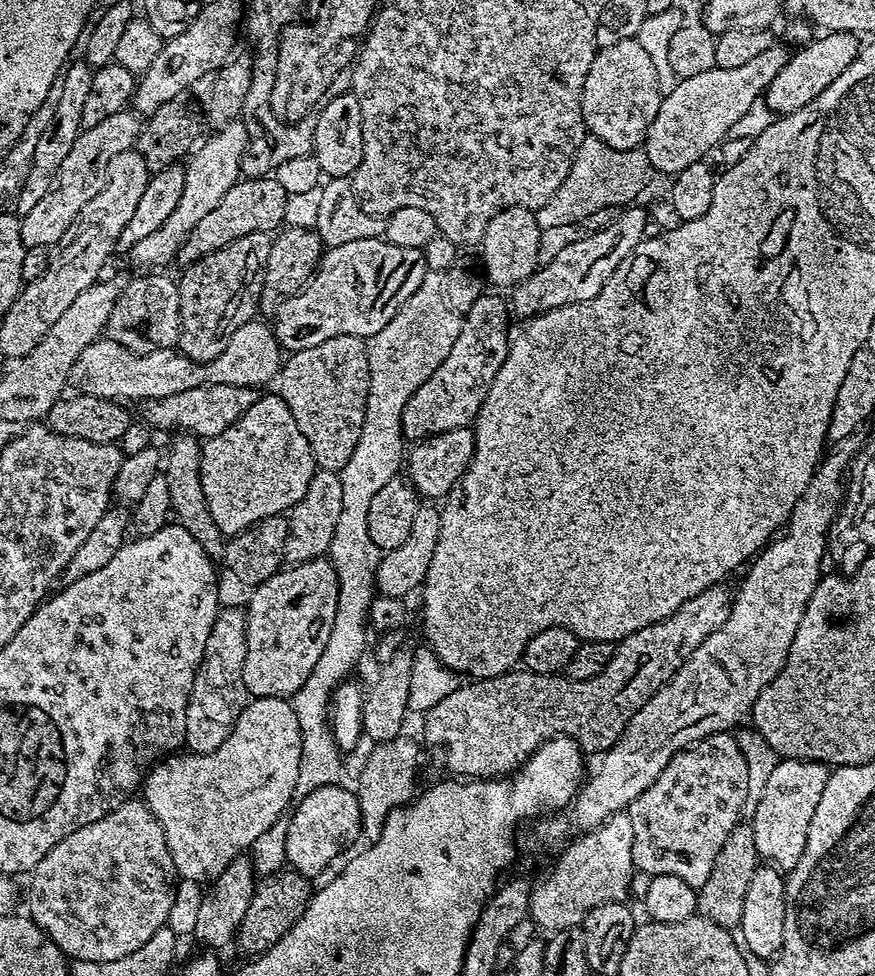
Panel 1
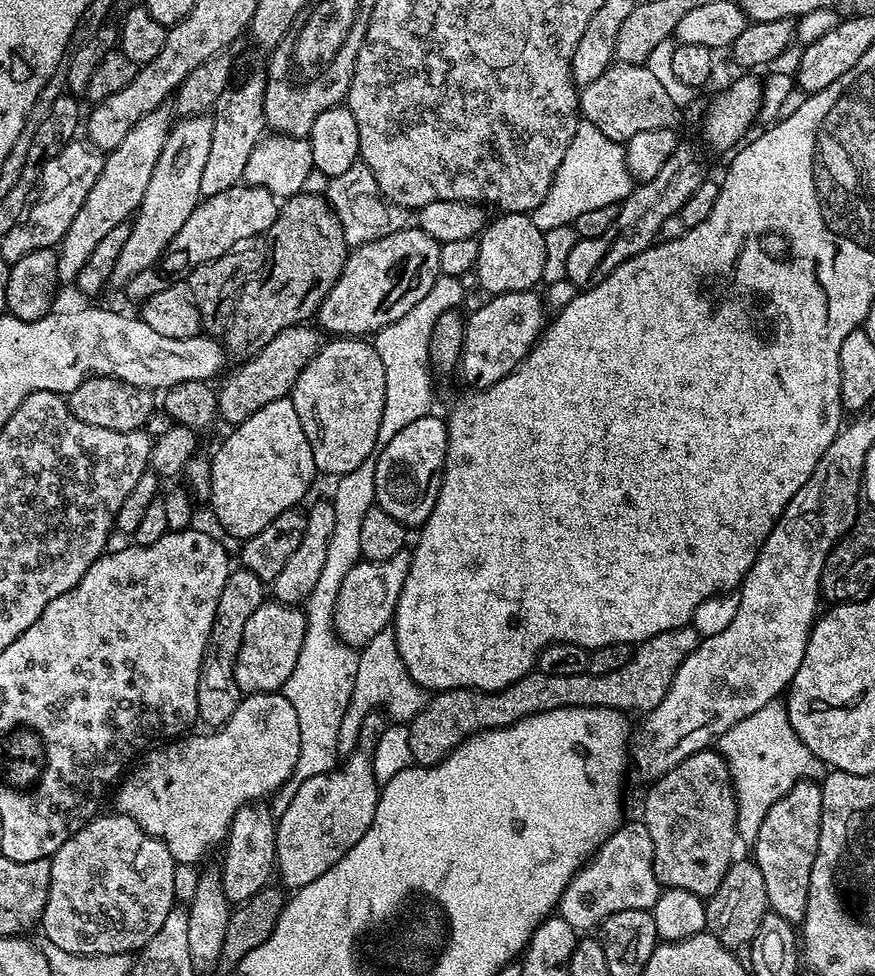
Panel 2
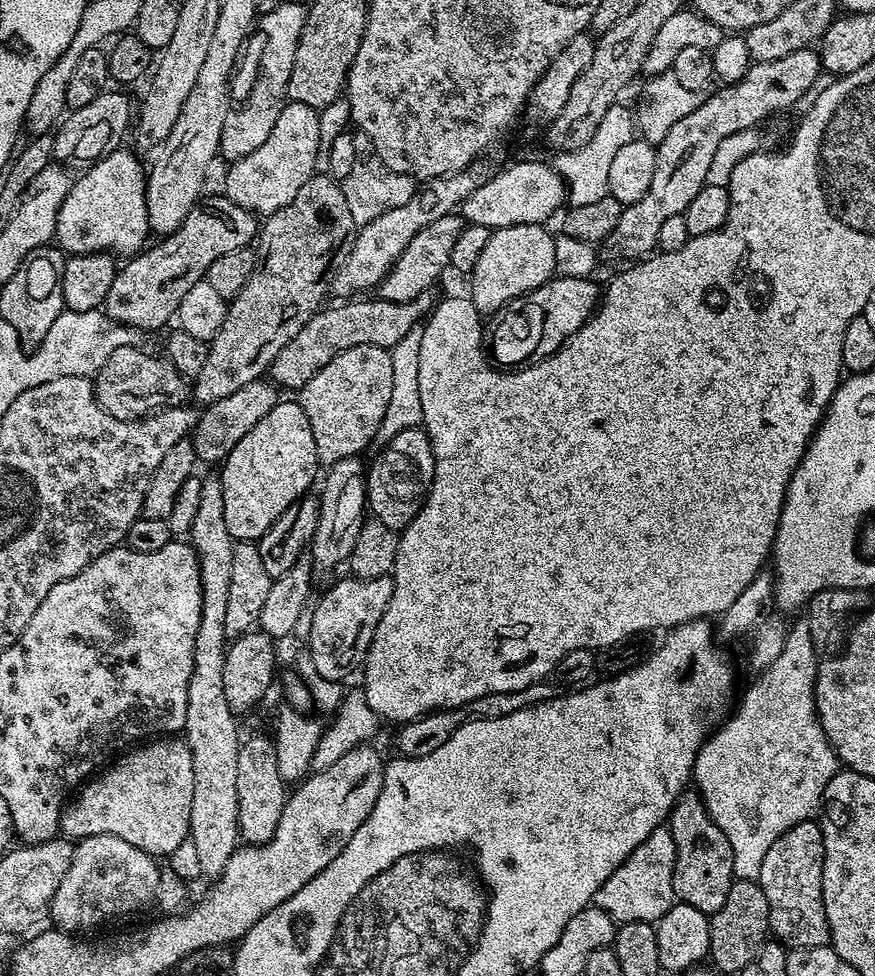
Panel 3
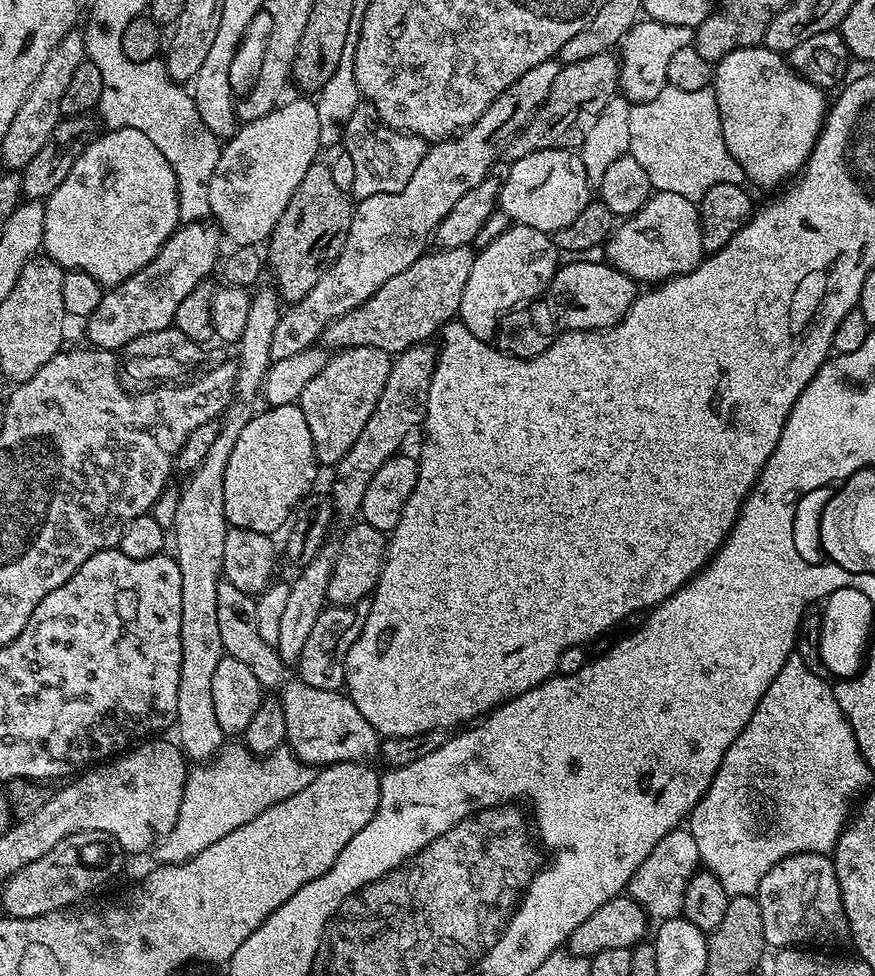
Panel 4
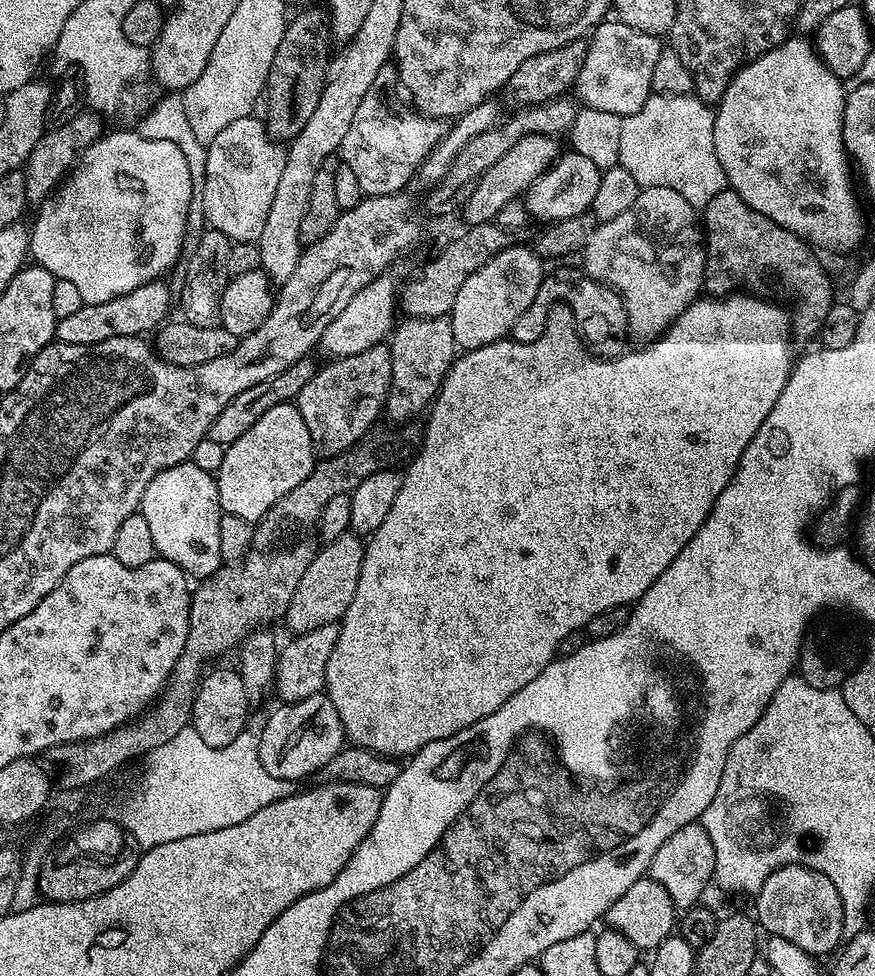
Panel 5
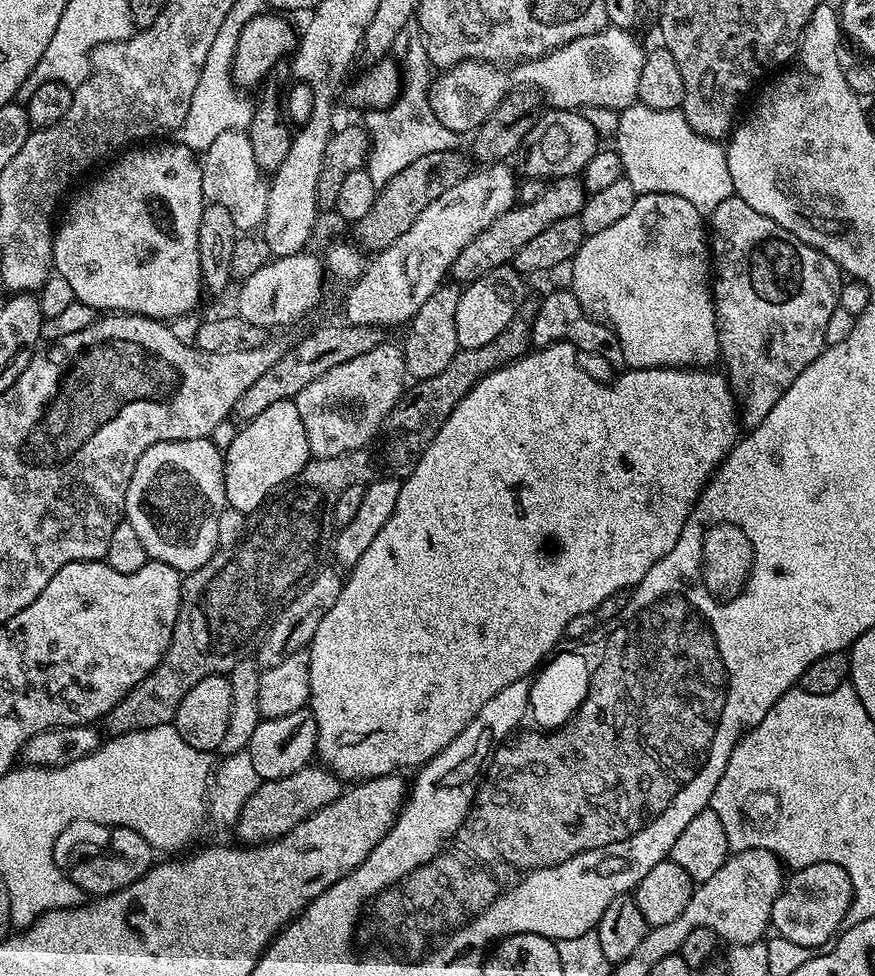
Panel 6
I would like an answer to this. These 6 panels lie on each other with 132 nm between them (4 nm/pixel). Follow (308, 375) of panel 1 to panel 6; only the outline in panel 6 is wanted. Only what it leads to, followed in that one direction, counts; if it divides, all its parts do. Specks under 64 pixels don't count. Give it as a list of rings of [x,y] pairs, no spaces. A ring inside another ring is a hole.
[[[385,342],[366,354],[358,354],[358,358],[350,358],[350,362],[342,362],[342,366],[334,366],[334,370],[326,370],[322,378],[310,382],[295,399],[302,426],[306,426],[309,453],[321,460],[371,445],[377,439],[376,431],[385,427],[388,415],[401,403],[406,392],[404,380],[403,351]]]

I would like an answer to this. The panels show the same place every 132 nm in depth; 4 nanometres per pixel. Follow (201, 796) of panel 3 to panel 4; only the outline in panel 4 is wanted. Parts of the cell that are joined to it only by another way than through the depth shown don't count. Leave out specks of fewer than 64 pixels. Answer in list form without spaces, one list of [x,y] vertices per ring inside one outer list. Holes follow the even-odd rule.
[[[275,287],[259,288],[252,296],[246,330],[242,330],[242,338],[238,341],[240,360],[235,363],[234,399],[226,409],[218,438],[214,438],[200,465],[187,477],[188,485],[179,489],[180,501],[173,524],[177,542],[174,559],[182,574],[182,670],[178,670],[178,714],[174,732],[180,735],[178,743],[192,762],[211,761],[226,744],[224,731],[214,714],[213,693],[214,670],[226,654],[222,633],[218,630],[218,582],[224,570],[223,550],[230,527],[224,513],[226,462],[230,462],[238,434],[242,434],[246,422],[253,418],[252,403],[258,400],[264,386],[272,357],[274,326],[278,326],[282,311],[282,301]]]

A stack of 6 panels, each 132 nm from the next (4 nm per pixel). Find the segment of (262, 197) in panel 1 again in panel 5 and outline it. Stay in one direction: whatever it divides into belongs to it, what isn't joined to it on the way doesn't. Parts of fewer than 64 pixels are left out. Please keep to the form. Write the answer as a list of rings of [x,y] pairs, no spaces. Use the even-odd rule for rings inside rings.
[[[163,279],[151,280],[130,294],[110,298],[110,302],[84,304],[72,316],[56,321],[55,339],[62,344],[94,346],[94,342],[106,342],[106,338],[143,337],[144,332],[155,333],[169,319],[168,307],[174,304],[174,292],[164,285]]]

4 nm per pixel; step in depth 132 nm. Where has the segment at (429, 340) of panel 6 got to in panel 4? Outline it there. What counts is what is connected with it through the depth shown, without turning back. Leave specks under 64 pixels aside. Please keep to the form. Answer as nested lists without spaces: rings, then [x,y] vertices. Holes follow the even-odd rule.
[[[425,342],[415,344],[393,359],[390,378],[386,378],[386,387],[382,390],[382,398],[378,398],[378,406],[374,406],[374,414],[366,421],[366,427],[362,434],[358,434],[354,446],[350,446],[350,450],[346,450],[344,457],[334,466],[336,481],[332,484],[330,495],[337,521],[352,522],[360,516],[366,486],[370,486],[370,478],[374,478],[378,466],[397,455],[403,449],[400,447],[404,439],[423,425],[426,402],[430,398],[430,378],[434,378],[436,353],[437,349],[431,343]]]

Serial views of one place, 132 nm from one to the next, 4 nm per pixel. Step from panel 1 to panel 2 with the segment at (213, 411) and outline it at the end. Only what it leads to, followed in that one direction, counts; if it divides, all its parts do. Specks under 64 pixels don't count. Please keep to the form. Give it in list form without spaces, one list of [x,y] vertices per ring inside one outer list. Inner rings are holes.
[[[307,323],[295,324],[282,330],[282,334],[274,334],[274,338],[262,346],[257,356],[243,361],[240,369],[224,385],[219,385],[216,406],[221,421],[224,419],[228,426],[241,424],[250,418],[250,414],[262,410],[262,406],[270,406],[270,402],[283,400],[291,393],[298,374],[314,358],[322,343],[321,333],[315,327],[308,327],[312,326]]]

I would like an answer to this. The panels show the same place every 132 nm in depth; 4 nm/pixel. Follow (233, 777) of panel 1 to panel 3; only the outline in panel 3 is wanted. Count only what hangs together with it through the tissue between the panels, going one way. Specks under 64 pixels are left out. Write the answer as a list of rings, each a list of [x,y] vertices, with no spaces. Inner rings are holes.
[[[156,738],[125,751],[123,756],[121,764],[93,775],[67,801],[60,815],[60,832],[76,842],[87,836],[110,834],[146,850],[146,854],[167,858],[190,836],[194,762],[187,743],[180,738]]]

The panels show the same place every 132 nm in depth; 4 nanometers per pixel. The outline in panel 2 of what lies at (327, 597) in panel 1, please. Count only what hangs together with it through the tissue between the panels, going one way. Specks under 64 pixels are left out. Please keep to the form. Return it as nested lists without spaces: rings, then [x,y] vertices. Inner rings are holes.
[[[275,602],[258,606],[242,630],[242,646],[234,666],[234,678],[241,693],[281,691],[286,678],[290,678],[290,673],[294,671],[294,662],[298,662],[305,638],[306,618],[299,607]]]

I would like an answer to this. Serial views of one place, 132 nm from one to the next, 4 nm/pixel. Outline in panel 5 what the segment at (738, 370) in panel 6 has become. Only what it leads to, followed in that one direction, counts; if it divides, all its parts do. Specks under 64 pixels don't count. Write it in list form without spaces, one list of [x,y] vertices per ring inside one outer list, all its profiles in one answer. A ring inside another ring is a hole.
[[[725,190],[714,194],[710,202],[702,209],[702,231],[706,251],[704,253],[704,287],[703,291],[714,298],[723,298],[735,293],[739,284],[745,284],[745,289],[756,294],[772,294],[768,292],[781,292],[784,296],[797,296],[796,312],[791,313],[792,327],[795,335],[808,340],[819,333],[822,322],[826,322],[826,314],[830,314],[830,306],[834,303],[832,296],[832,280],[828,277],[826,269],[820,265],[815,256],[813,245],[796,236],[790,230],[778,226],[766,214],[746,206],[737,192]]]

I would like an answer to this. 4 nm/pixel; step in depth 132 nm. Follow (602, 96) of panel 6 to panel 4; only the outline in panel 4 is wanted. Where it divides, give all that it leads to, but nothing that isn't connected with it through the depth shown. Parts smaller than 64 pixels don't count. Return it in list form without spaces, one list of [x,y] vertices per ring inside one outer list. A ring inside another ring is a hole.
[[[641,18],[635,26],[628,31],[618,45],[618,59],[620,61],[619,91],[632,104],[650,102],[650,98],[658,98],[662,90],[668,87],[666,69],[670,57],[682,46],[692,44],[694,40],[693,29],[686,26],[666,26],[657,20]]]

